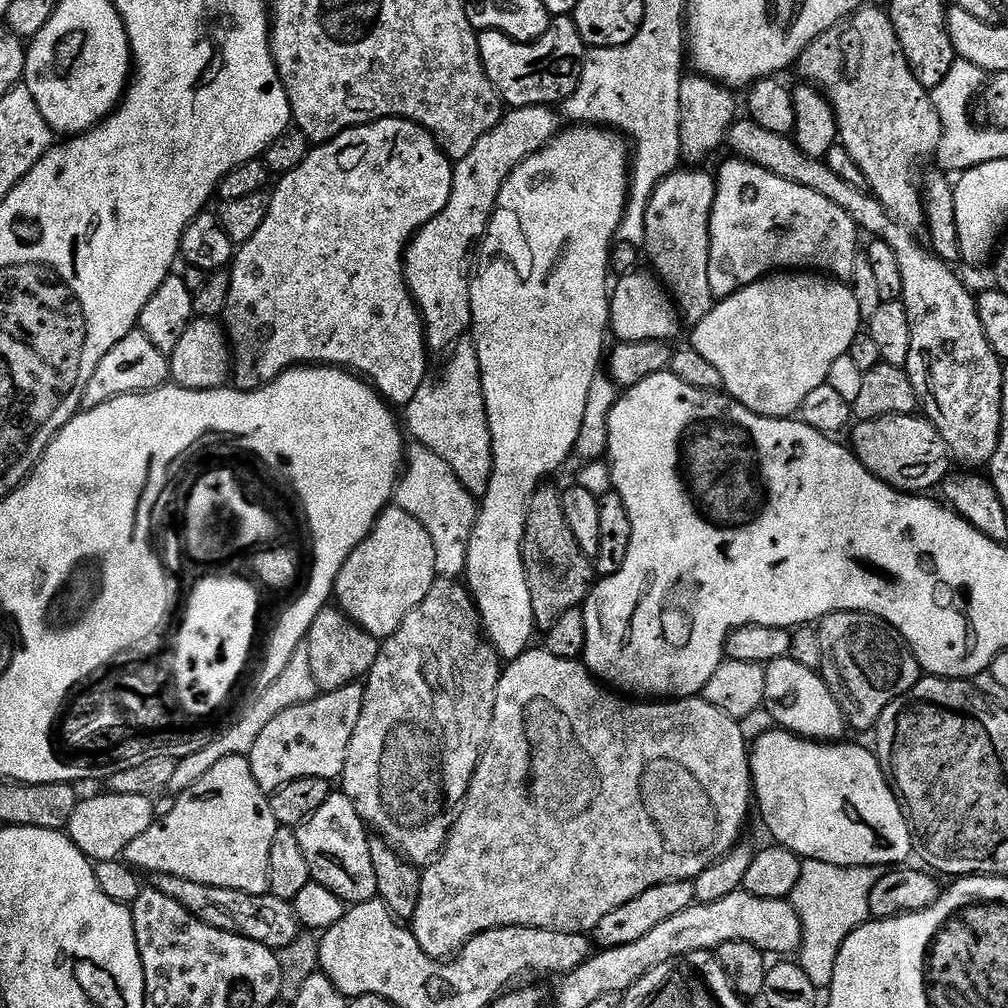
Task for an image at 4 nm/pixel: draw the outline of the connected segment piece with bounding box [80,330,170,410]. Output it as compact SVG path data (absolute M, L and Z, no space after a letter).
M134 330L129 336L122 338L122 342L118 342L118 346L114 346L114 350L110 350L110 354L106 354L98 362L94 374L90 374L90 382L86 382L86 390L82 390L80 407L84 410L97 408L119 396L133 396L135 392L153 392L156 388L165 387L169 380L169 357L165 353L159 352L154 346L154 342L150 342L150 338L146 338L141 332Z

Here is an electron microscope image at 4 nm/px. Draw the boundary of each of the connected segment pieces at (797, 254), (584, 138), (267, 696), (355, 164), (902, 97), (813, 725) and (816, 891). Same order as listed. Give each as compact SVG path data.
M728 158L728 161L721 166L720 172L715 173L715 177L716 197L710 214L710 290L713 297L732 296L738 290L742 290L754 282L763 280L765 276L781 270L811 270L816 274L827 274L841 282L851 281L858 255L858 249L856 249L858 229L855 222L846 214L846 210L834 206L834 202L830 202L830 198L822 198L822 194L818 194L818 190L806 190L806 186L786 182L786 178L778 178L778 174L770 174L770 170L762 170L762 166L754 166L739 158Z
M568 126L556 133L545 148L539 148L530 158L526 158L512 171L510 178L498 194L496 209L492 211L492 221L484 233L478 248L478 263L472 277L472 327L470 339L476 345L478 364L481 367L482 394L485 398L486 418L492 435L492 473L488 488L478 504L476 521L468 538L468 552L465 554L463 579L468 593L471 594L480 615L483 635L486 637L501 661L507 662L527 652L533 643L532 631L537 631L534 606L530 602L530 586L524 569L524 530L530 498L545 483L547 476L552 476L576 451L578 430L582 430L582 417L586 415L586 397L590 394L590 382L601 371L602 361L606 356L604 335L610 332L608 323L608 305L610 303L610 269L608 254L616 240L616 231L624 217L624 208L628 205L628 186L630 183L630 164L627 149L616 140L611 131L599 126Z
M301 646L298 650L294 650L294 658L290 658L290 662L286 662L286 670L282 670L282 674L278 674L278 678L274 678L274 682L270 682L270 686L259 689L256 699L249 703L248 709L237 716L226 731L221 732L218 738L214 738L214 742L204 744L202 750L176 761L174 779L170 782L168 792L179 794L190 790L190 786L194 786L194 782L198 782L198 778L203 778L206 770L210 770L210 766L218 766L218 762L222 762L222 758L247 756L252 751L258 734L262 734L262 730L266 730L266 726L270 726L270 722L274 718L278 718L278 714L282 714L294 706L302 706L306 702L310 702L316 695L318 695L318 689L314 682L314 672L310 670L308 650L307 647Z
M391 116L385 120L375 120L373 124L360 124L338 134L330 143L313 147L304 161L292 172L279 177L280 185L276 193L271 193L268 213L258 226L254 238L235 249L230 265L230 294L224 307L222 327L227 335L232 353L230 380L241 392L253 392L264 388L272 380L277 380L283 372L300 365L331 366L342 368L368 381L379 392L382 399L393 406L406 406L414 398L418 388L429 379L428 356L430 349L424 338L424 322L412 301L408 283L404 277L404 252L416 231L430 218L442 214L446 202L450 202L452 170L454 164L444 155L433 138L422 126L409 120L399 120Z
M875 6L860 8L826 30L806 50L798 61L801 81L823 92L836 116L838 143L862 170L867 191L875 196L892 219L909 230L924 228L924 201L922 199L922 172L916 167L924 159L935 157L941 135L940 122L931 104L929 89L914 78L910 62L898 42L898 34L892 25L892 17Z
M785 658L770 662L764 668L764 699L767 701L768 712L777 720L779 727L785 732L792 732L796 736L803 736L810 740L819 740L821 742L836 742L841 739L840 736L846 729L846 721L834 694L826 686L824 677L819 671L807 669L806 666L799 665L798 662Z
M817 860L801 863L800 877L792 891L790 903L802 922L798 963L802 970L806 970L806 978L814 982L816 989L833 987L836 978L834 966L846 938L850 938L855 928L869 923L872 916L870 890L874 890L880 875L882 872L878 868L843 868Z

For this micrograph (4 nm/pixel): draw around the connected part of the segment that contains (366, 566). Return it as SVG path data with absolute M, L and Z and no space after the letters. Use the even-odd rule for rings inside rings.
M389 506L380 513L366 539L352 551L350 558L346 558L336 579L334 600L340 611L345 612L359 628L371 636L387 638L396 633L398 626L402 626L406 614L410 614L410 610L417 608L422 598L426 598L432 583L437 579L435 550L430 534L418 522L418 518L412 517L400 507Z

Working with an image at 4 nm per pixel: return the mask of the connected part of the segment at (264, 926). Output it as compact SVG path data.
M156 876L154 887L157 892L166 894L166 898L174 898L174 902L190 910L194 918L206 922L206 926L233 932L242 938L250 938L273 950L288 946L302 932L302 925L297 920L291 903L271 894L263 896L246 894L242 890L206 886L202 882L190 882L186 878L177 876Z

